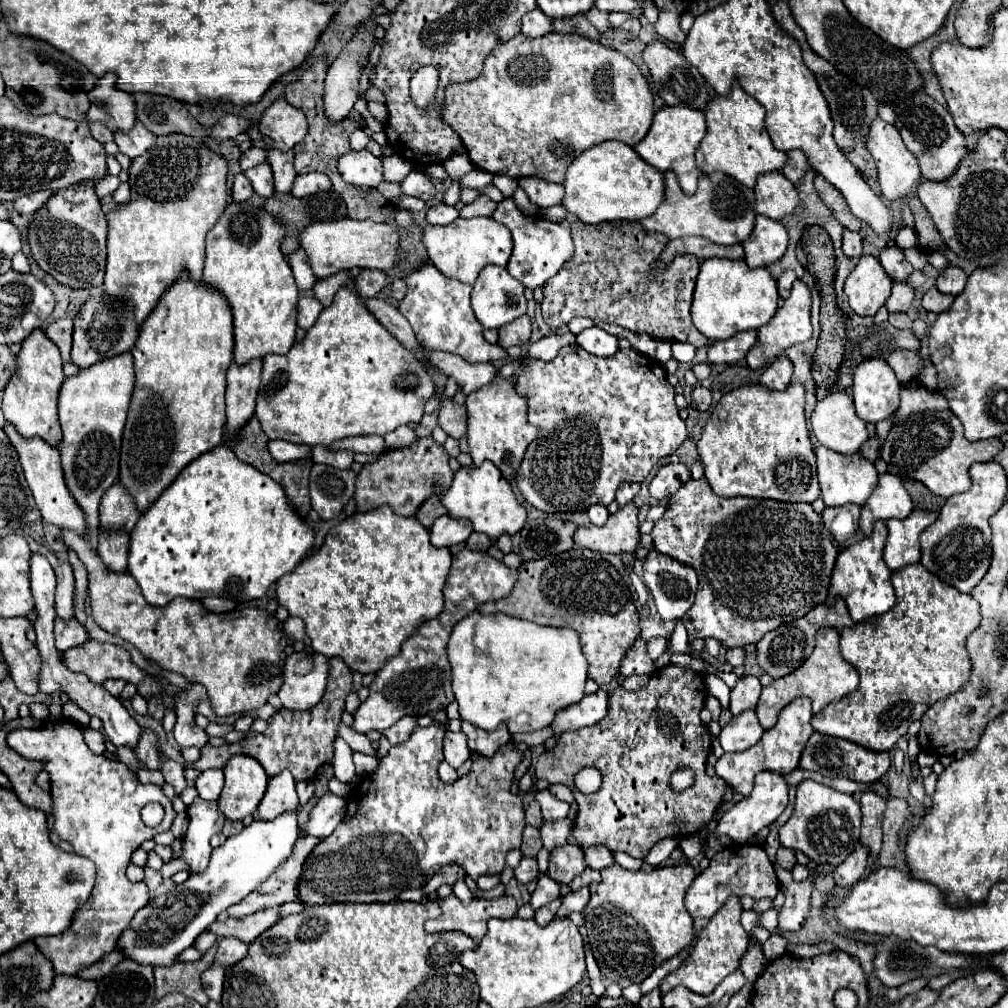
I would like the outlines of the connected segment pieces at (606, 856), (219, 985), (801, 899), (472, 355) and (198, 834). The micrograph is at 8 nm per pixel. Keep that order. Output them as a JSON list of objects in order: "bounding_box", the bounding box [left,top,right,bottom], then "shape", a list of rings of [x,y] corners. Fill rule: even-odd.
[{"bounding_box":[585,846,615,870],"shape":[[[593,846],[593,848],[585,848],[585,860],[587,864],[593,868],[593,870],[603,870],[611,864],[615,864],[615,858],[613,858],[613,852],[605,846]]]},{"bounding_box":[203,966,223,1002],"shape":[[[211,966],[209,970],[203,972],[203,990],[209,996],[209,1000],[213,1002],[221,1002],[221,994],[223,994],[223,968],[221,966]]]},{"bounding_box":[776,867,815,930],"shape":[[[777,867],[776,874],[781,883],[781,890],[785,894],[785,904],[779,908],[779,926],[781,930],[799,930],[807,918],[809,912],[809,898],[811,898],[811,890],[813,890],[813,878],[815,874],[811,872],[811,876],[805,882],[794,882],[790,871]]]},{"bounding_box":[397,260,507,362],"shape":[[[429,260],[403,276],[403,282],[407,284],[407,292],[397,310],[409,320],[415,336],[425,348],[457,354],[467,362],[499,362],[507,358],[503,348],[483,338],[483,326],[479,326],[471,307],[471,285],[443,276]]]},{"bounding_box":[181,798,225,874],"shape":[[[195,798],[195,802],[187,808],[189,828],[181,840],[181,860],[187,862],[189,874],[199,874],[207,868],[211,856],[211,836],[219,834],[225,822],[225,816],[219,812],[217,802],[207,802]]]}]

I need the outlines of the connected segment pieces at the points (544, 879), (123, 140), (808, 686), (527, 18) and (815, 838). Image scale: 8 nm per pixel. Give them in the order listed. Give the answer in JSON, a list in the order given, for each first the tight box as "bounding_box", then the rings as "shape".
[{"bounding_box":[529,874,559,910],"shape":[[[543,874],[539,880],[537,880],[537,888],[535,892],[531,894],[531,900],[529,904],[533,906],[533,910],[539,910],[541,906],[549,904],[551,900],[555,900],[559,896],[559,884],[555,880],[551,880],[547,874]]]},{"bounding_box":[115,122,157,160],"shape":[[[137,122],[135,128],[131,132],[127,132],[127,134],[125,132],[115,134],[115,142],[119,146],[119,152],[129,156],[131,160],[141,156],[143,152],[151,150],[151,146],[155,144],[155,138],[157,136],[153,132],[149,132],[141,122]]]},{"bounding_box":[755,628,859,730],"shape":[[[823,628],[817,634],[817,646],[813,650],[813,654],[807,658],[807,662],[803,662],[803,666],[799,666],[799,670],[779,678],[779,680],[773,680],[769,686],[765,686],[763,692],[761,692],[761,698],[759,698],[759,704],[757,704],[755,712],[757,712],[757,718],[759,718],[761,726],[767,730],[767,728],[775,726],[779,712],[787,704],[791,704],[795,698],[799,698],[799,696],[811,698],[813,712],[817,714],[827,704],[837,702],[843,696],[851,694],[857,688],[857,682],[859,682],[857,670],[851,664],[847,664],[843,660],[841,652],[839,652],[839,630],[837,628]]]},{"bounding_box":[521,8,551,38],"shape":[[[535,8],[523,16],[521,34],[525,34],[527,38],[537,38],[547,32],[551,32],[551,18],[547,18],[539,8]]]},{"bounding_box":[779,780,861,866],"shape":[[[803,780],[797,786],[795,812],[785,826],[779,828],[779,842],[785,848],[803,852],[815,864],[839,866],[859,846],[861,808],[853,796],[837,792],[815,780]]]}]

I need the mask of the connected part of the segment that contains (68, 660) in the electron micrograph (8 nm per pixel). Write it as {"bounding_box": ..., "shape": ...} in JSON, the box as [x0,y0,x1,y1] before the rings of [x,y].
{"bounding_box":[63,640,161,698],"shape":[[[87,640],[85,644],[65,651],[63,653],[63,662],[71,672],[83,672],[95,684],[103,684],[109,678],[119,678],[119,680],[125,680],[125,682],[133,682],[137,686],[139,694],[145,696],[145,698],[147,696],[157,696],[161,692],[159,684],[149,674],[145,674],[141,668],[137,668],[131,662],[129,652],[121,646],[115,646],[115,644],[103,644],[103,642],[97,642],[97,640]]]}

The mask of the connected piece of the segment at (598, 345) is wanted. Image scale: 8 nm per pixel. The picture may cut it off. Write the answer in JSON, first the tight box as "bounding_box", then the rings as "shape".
{"bounding_box":[577,326,619,357],"shape":[[[597,326],[587,328],[581,334],[577,334],[577,344],[583,350],[587,350],[591,354],[597,354],[599,357],[609,357],[619,350],[617,336],[605,332],[603,328],[597,328]]]}

